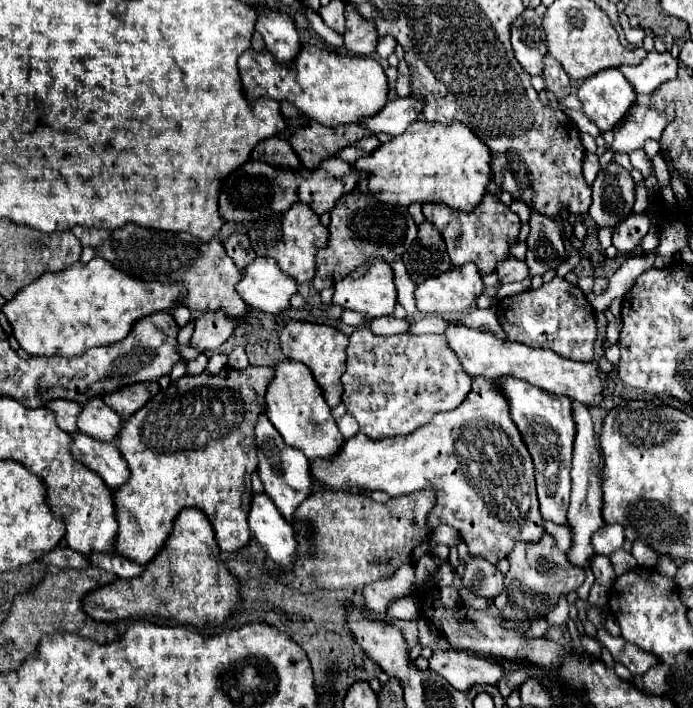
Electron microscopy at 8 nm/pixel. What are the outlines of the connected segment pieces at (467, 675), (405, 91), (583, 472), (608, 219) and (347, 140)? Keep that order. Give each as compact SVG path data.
M436 650L428 662L428 670L440 674L458 690L468 690L476 684L496 684L506 676L506 670L492 658L482 658L466 650Z
M400 60L398 64L398 80L396 80L396 94L400 98L410 94L410 80L408 80L408 64L404 60Z
M572 400L572 416L576 422L576 442L574 442L574 452L572 452L572 500L568 508L568 524L574 530L574 546L568 554L568 558L584 568L588 566L588 558L594 556L594 548L590 544L590 536L604 524L602 520L602 480L600 480L600 452L596 448L596 436L594 436L594 422L590 418L588 406Z
M610 162L592 184L592 206L588 210L596 226L616 226L632 212L634 180L628 170Z
M314 120L300 126L292 136L290 144L298 154L304 168L316 168L322 160L334 156L340 148L354 144L356 140L368 136L366 128L358 124L344 124L340 128L326 128Z

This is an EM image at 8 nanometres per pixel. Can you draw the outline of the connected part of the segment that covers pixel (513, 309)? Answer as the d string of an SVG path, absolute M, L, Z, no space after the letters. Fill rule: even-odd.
M560 276L548 284L542 284L538 290L524 290L520 294L502 298L496 306L496 316L502 328L508 332L508 340L522 342L530 348L548 348L578 362L592 360L592 348L596 340L594 308L588 304L578 286L572 286Z

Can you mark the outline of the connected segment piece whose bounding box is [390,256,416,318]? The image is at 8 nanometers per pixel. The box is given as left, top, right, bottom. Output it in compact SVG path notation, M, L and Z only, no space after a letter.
M396 256L396 260L390 266L392 266L392 272L394 272L394 284L396 284L396 292L398 292L398 302L406 308L408 318L412 318L416 314L416 302L414 302L416 284L412 284L412 280L410 280L400 256Z

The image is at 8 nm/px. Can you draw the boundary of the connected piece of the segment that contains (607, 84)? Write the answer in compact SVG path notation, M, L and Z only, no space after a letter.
M608 68L584 80L578 90L578 98L584 104L586 116L600 128L600 132L612 130L628 112L636 100L636 92L628 88L618 68Z

